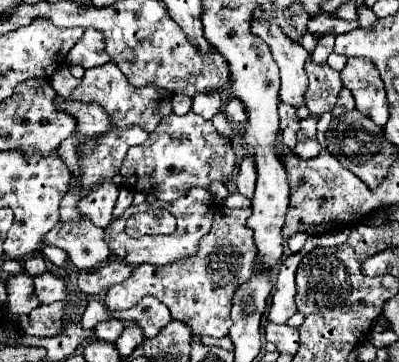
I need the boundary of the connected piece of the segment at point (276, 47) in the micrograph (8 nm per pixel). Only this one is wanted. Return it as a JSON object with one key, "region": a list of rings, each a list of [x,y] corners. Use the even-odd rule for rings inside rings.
{"region":[[[252,20],[250,32],[254,32],[254,36],[262,38],[270,46],[270,52],[280,68],[280,100],[292,106],[304,104],[304,92],[308,84],[304,62],[308,58],[308,52],[298,42],[290,40],[278,24]]]}

